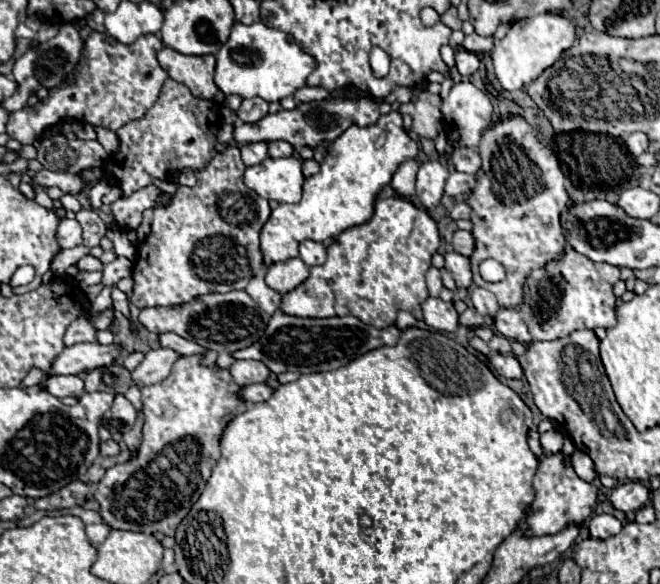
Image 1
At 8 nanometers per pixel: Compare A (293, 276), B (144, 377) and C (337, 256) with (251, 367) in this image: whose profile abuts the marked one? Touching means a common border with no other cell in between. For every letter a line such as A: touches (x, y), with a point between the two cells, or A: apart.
A: apart
B: apart
C: apart

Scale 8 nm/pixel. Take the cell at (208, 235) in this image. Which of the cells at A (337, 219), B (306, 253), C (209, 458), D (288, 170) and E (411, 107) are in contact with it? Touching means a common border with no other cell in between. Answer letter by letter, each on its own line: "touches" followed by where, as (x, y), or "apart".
A: touches (260, 242)
B: apart
C: apart
D: touches (252, 188)
E: apart

